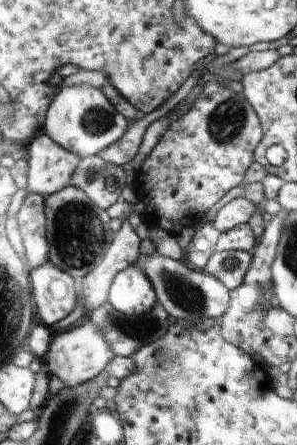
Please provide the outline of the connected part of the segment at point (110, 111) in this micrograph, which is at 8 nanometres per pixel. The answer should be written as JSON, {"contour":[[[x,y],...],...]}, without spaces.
{"contour":[[[73,85],[64,87],[55,97],[45,129],[59,144],[80,155],[81,158],[100,156],[111,145],[119,143],[131,129],[131,119],[127,119],[102,88],[87,87],[87,85]]]}

